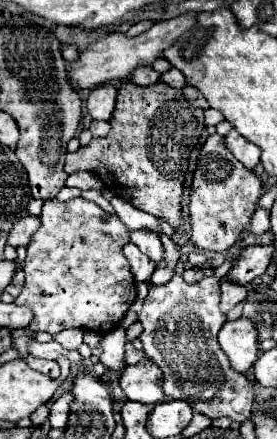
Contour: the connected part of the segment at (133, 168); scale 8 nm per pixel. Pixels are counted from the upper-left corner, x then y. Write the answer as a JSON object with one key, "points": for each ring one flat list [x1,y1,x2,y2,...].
{"points":[[126,81,118,87,118,99,116,109,110,121,112,129,102,139,92,139,86,147,80,147,76,153,66,153,66,173,74,171,92,171,102,179,106,189,116,193,118,197,130,201,140,211,146,211,154,217,166,219,174,229,182,225,182,213,180,213,180,199,182,199,182,183,188,169,188,155,192,147,198,143,204,125,204,109,194,107,180,89,170,87,166,83,154,83,154,85,136,85,132,81]]}

